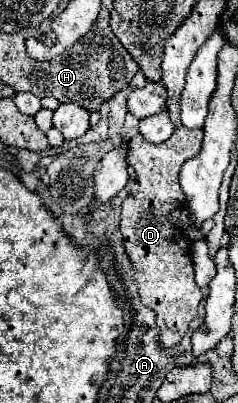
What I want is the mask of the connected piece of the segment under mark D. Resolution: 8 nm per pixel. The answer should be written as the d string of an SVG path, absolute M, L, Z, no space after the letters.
M178 127L172 139L152 145L142 135L130 139L130 167L138 175L138 191L132 191L122 201L122 221L120 231L124 235L124 249L132 261L134 281L138 285L138 295L142 305L156 313L158 323L158 343L170 349L182 341L188 331L190 321L196 317L202 293L194 283L194 271L190 263L190 239L184 237L180 229L174 229L166 215L174 209L184 209L184 195L178 183L178 171L186 159L198 155L203 141L203 131L190 131Z

